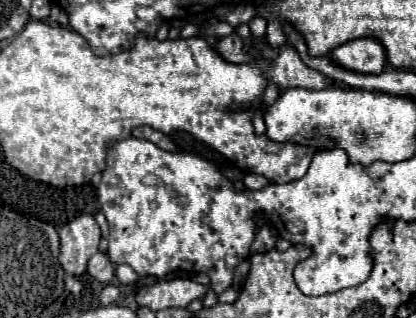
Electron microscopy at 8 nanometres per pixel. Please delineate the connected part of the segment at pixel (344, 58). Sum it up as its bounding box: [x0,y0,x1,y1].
[331,38,385,74]

